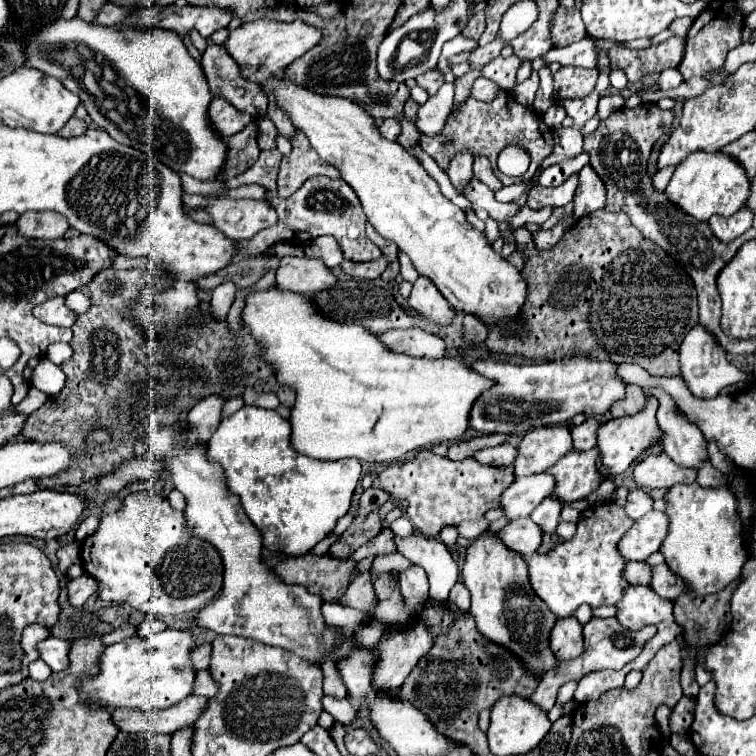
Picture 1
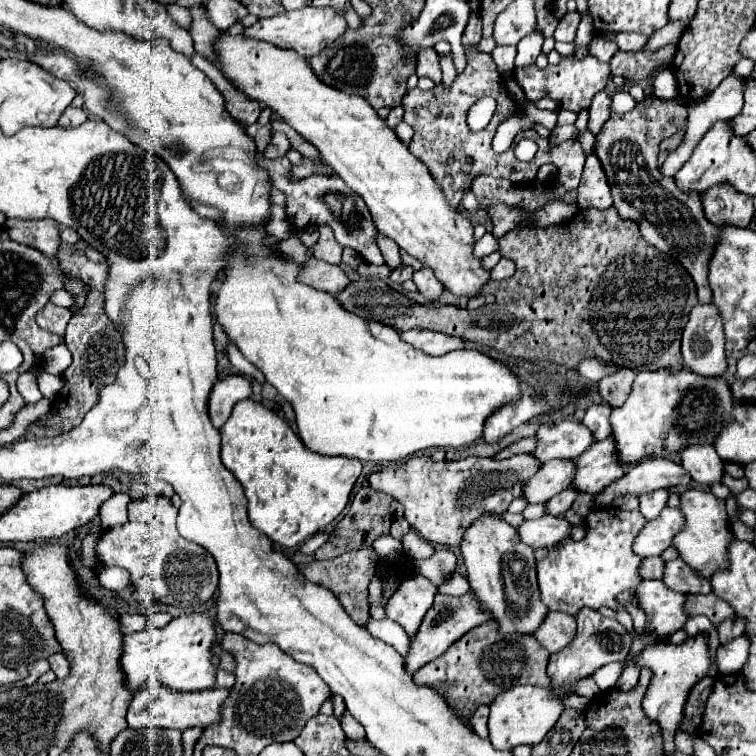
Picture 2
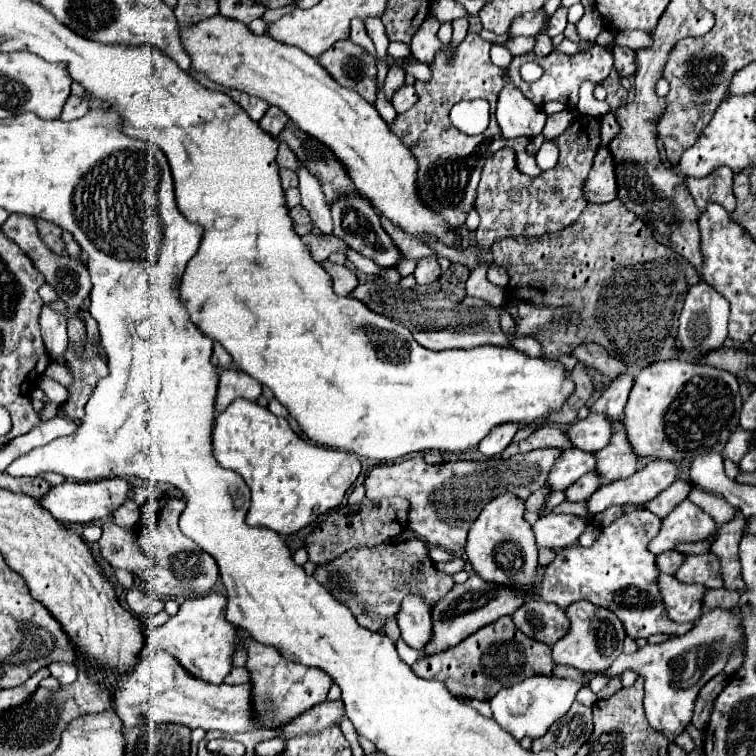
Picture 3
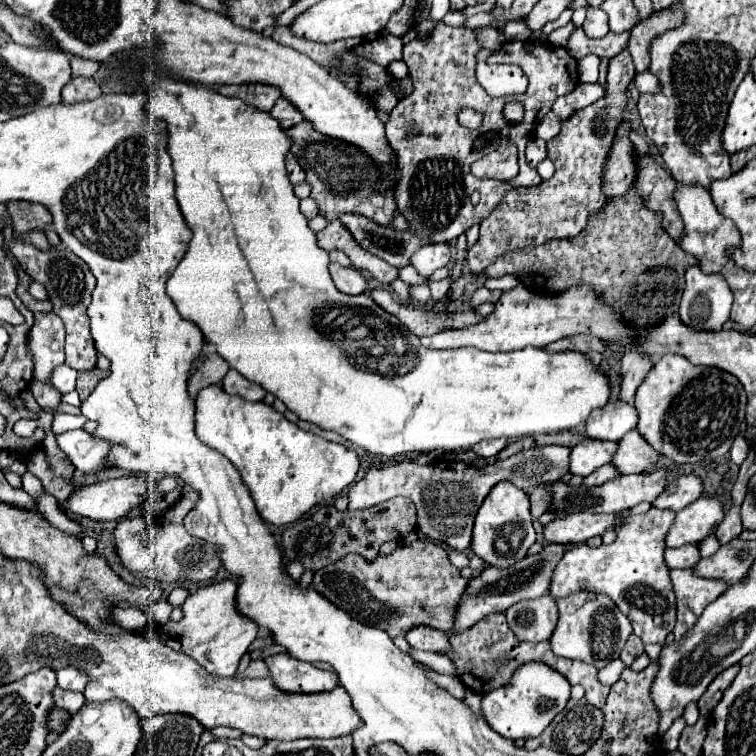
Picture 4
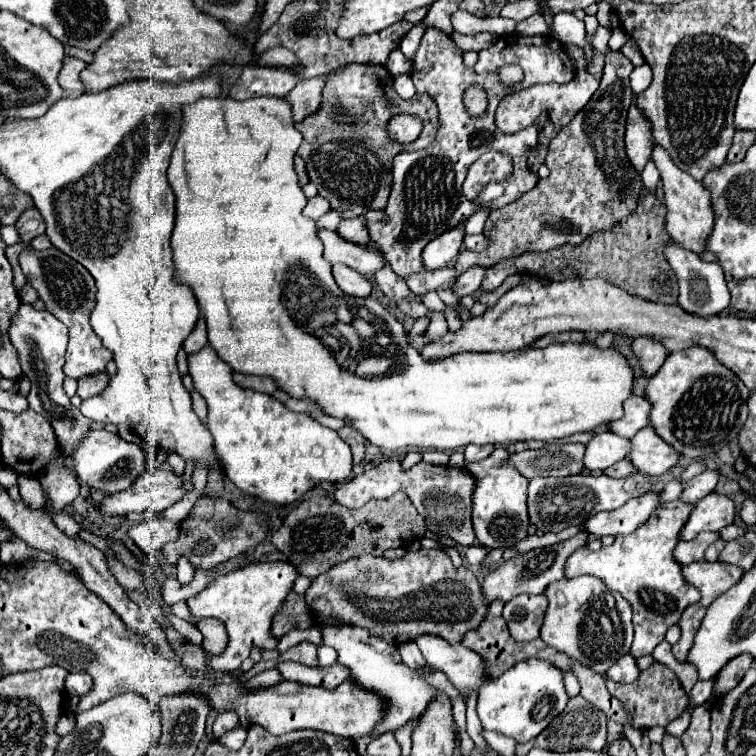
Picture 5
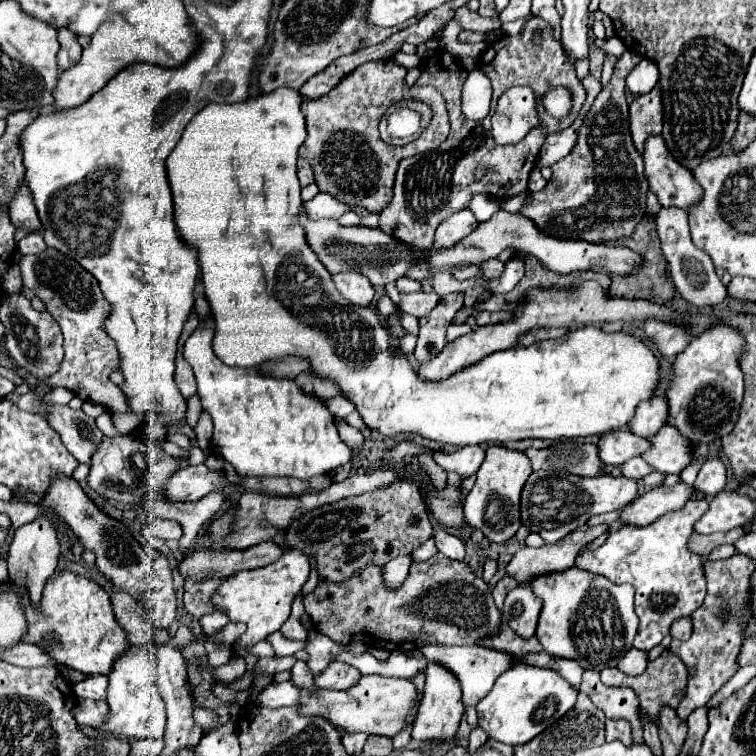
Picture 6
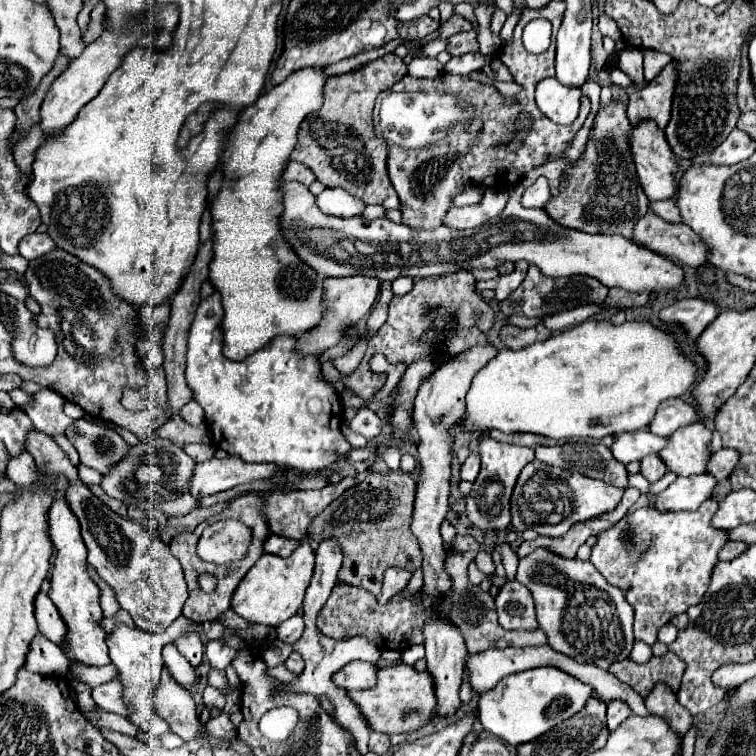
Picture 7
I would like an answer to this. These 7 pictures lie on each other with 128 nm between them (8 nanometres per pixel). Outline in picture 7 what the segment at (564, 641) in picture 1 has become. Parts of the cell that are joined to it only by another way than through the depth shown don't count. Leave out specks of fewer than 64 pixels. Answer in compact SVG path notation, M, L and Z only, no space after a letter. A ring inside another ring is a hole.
M506 582L496 594L498 622L506 630L534 630L538 620L534 614L534 600L522 584Z

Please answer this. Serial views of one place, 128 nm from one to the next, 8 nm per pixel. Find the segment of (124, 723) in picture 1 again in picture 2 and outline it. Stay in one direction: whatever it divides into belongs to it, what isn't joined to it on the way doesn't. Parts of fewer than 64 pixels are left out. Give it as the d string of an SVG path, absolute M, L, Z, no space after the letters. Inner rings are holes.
M152 680L152 684L144 684L144 688L138 688L134 692L126 722L128 728L208 728L220 722L220 708L228 698L228 692L228 688L212 688L204 692L172 692L172 688L164 688L162 684L156 684L156 680Z

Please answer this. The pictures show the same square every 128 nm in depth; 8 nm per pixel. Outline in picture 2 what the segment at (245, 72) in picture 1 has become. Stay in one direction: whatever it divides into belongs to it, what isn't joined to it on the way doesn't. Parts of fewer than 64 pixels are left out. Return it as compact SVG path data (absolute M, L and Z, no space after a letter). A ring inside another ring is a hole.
M306 6L296 12L284 12L284 14L278 14L272 18L262 18L254 26L246 28L244 36L266 40L266 42L272 42L280 48L294 48L304 58L312 58L318 52L322 52L324 48L328 48L336 38L340 38L346 28L348 28L348 24L346 24L344 12L334 10L332 6L322 6L322 8Z

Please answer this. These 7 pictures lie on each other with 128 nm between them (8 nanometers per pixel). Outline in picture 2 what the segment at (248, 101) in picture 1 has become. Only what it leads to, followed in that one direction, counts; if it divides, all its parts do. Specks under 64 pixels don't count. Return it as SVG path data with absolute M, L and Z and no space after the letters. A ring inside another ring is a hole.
M194 4L188 10L190 10L190 16L192 16L190 36L194 40L194 48L204 58L212 60L214 58L212 40L218 36L218 28L208 20L208 10L204 10L204 4Z

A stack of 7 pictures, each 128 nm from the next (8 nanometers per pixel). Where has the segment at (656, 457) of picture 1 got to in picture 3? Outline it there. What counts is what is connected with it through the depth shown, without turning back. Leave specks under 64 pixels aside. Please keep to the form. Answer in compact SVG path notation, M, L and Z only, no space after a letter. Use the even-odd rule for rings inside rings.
M652 460L646 468L624 480L602 484L588 500L586 508L590 516L604 512L610 506L622 504L646 504L654 500L676 480L676 466L668 460Z

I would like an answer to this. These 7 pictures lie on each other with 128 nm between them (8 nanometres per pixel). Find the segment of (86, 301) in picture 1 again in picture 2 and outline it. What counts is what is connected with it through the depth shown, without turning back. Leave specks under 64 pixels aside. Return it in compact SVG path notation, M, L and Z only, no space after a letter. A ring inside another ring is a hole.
M64 290L52 292L50 302L52 302L52 304L56 304L56 306L66 306L66 308L72 308L72 306L74 306L74 298L72 298L68 292L64 292Z

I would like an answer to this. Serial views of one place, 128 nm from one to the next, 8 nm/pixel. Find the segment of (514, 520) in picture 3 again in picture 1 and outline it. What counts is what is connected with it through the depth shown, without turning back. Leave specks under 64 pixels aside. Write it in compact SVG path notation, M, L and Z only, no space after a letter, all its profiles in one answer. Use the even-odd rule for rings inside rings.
M488 530L468 546L462 576L462 582L472 596L470 612L476 618L476 628L480 634L492 642L512 648L512 652L526 662L532 674L542 676L552 670L556 666L556 658L548 648L548 636L556 616L536 596L536 592L532 592L526 560L502 544L496 532Z

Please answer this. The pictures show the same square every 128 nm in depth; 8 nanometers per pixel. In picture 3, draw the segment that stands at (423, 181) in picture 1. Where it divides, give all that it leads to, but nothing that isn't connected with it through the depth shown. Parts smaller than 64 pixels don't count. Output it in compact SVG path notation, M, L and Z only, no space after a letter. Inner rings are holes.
M220 14L192 26L182 26L180 38L184 50L192 58L192 70L206 74L220 86L264 98L268 104L284 110L300 130L324 142L344 164L354 186L364 192L364 196L370 198L376 210L380 210L388 220L398 224L416 240L422 240L422 234L426 234L446 246L454 244L454 230L418 200L416 160L412 152L396 134L390 132L374 104L336 84L316 58L296 46L276 42L266 34L258 36L250 32L246 24L228 20Z

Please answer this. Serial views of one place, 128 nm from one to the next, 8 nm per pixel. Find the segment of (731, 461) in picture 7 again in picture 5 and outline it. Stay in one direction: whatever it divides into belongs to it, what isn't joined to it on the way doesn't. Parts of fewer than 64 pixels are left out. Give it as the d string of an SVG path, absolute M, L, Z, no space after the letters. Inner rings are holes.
M704 470L702 474L694 476L690 482L684 484L684 492L682 492L682 502L696 502L708 494L714 492L716 484L718 484L720 472L718 470Z

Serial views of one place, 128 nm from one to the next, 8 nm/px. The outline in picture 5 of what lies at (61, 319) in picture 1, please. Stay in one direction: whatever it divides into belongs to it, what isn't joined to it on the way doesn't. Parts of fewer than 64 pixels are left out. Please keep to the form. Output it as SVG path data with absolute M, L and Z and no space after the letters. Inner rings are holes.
M20 304L20 308L16 310L16 314L10 320L8 336L10 336L12 346L18 352L22 372L32 382L32 388L26 396L28 408L32 408L34 412L40 412L44 418L48 418L48 422L52 424L54 432L56 432L62 452L66 456L70 456L72 448L76 448L76 444L80 444L80 440L84 436L88 436L88 432L92 428L92 420L82 416L82 412L72 406L70 398L62 390L62 380L64 380L62 366L64 366L64 354L66 354L66 344L68 344L68 328L60 320L56 320L48 310L38 312L30 304Z

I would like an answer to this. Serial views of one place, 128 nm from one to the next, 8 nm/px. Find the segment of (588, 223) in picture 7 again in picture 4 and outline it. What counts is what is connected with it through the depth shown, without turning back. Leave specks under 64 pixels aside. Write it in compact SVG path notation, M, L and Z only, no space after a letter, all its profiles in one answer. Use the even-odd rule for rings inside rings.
M628 50L610 58L606 94L596 104L582 108L576 114L572 114L568 120L564 120L558 136L548 140L548 156L554 158L554 166L556 166L554 176L542 182L540 186L512 190L500 202L500 206L488 218L480 222L480 238L472 248L468 248L466 266L470 272L482 272L498 256L508 254L508 252L516 252L528 246L540 246L548 240L578 236L586 228L588 218L604 210L604 204L610 198L602 190L604 186L602 172L608 160L608 152L612 148L614 134L626 110L626 102L628 102L626 92L634 74L636 72L634 72ZM558 208L564 208L562 222L558 220L558 214L560 214ZM566 208L568 208L568 220L566 220ZM550 224L552 224L552 230L550 230ZM446 278L444 282L430 282L432 298L434 298L434 300L440 300L440 298L444 298L444 296L450 292L450 286L452 286L452 280L450 280L450 278Z

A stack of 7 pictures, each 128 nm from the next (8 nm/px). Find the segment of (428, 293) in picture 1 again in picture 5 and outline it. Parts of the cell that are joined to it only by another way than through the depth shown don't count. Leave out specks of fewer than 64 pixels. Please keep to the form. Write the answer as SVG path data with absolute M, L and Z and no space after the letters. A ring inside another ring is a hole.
M464 224L450 228L448 232L444 232L444 236L436 236L436 240L432 240L422 252L424 266L428 270L448 266L458 256L462 240L464 240Z

